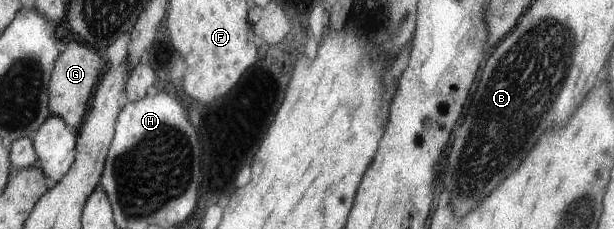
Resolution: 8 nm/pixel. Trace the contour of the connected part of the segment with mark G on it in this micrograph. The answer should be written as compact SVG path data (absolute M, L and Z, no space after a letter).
M69 36L67 39L66 50L57 59L54 66L54 73L50 79L50 87L48 89L50 96L50 107L52 115L55 114L63 118L71 127L77 130L79 125L83 123L91 93L99 81L99 75L102 74L105 61L99 55L99 50L93 46L85 45L85 42L78 38Z

